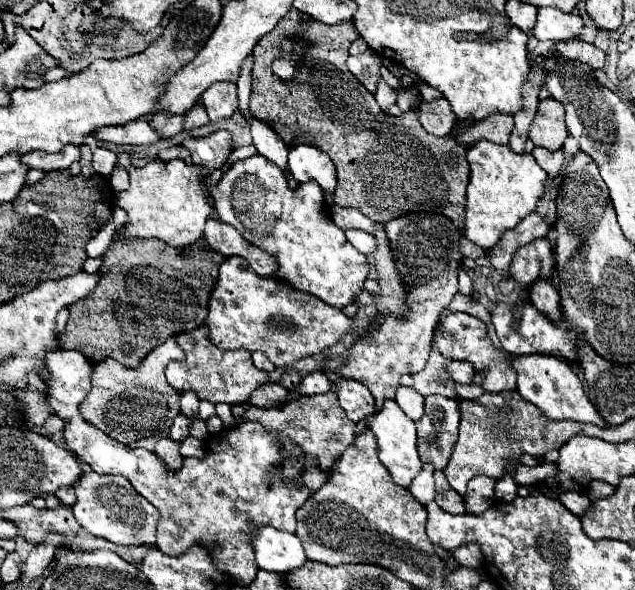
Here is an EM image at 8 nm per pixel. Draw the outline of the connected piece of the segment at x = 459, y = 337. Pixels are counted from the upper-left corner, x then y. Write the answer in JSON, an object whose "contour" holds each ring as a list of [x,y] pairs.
{"contour":[[[450,313],[436,331],[436,345],[450,359],[468,359],[476,369],[496,365],[502,349],[496,349],[488,337],[486,323],[466,313]]]}

